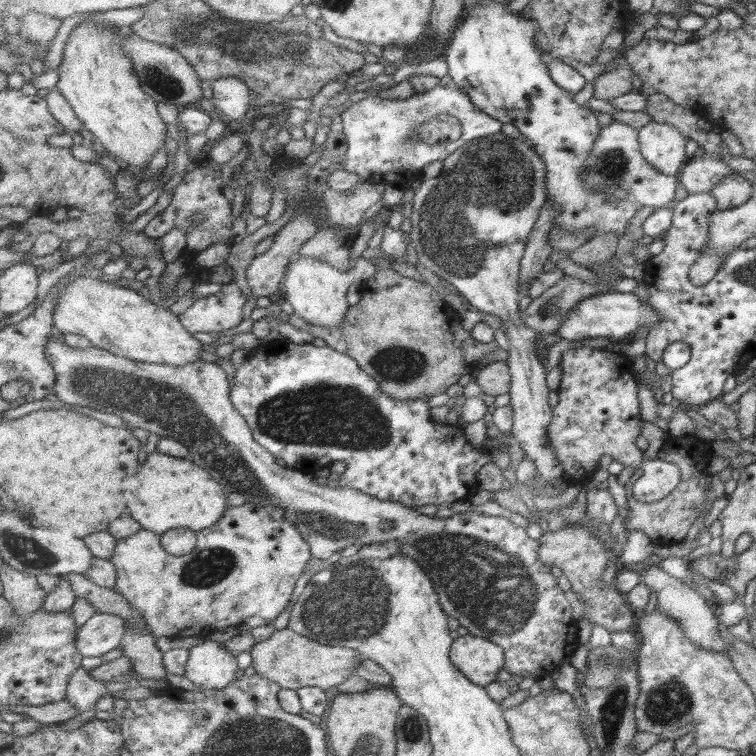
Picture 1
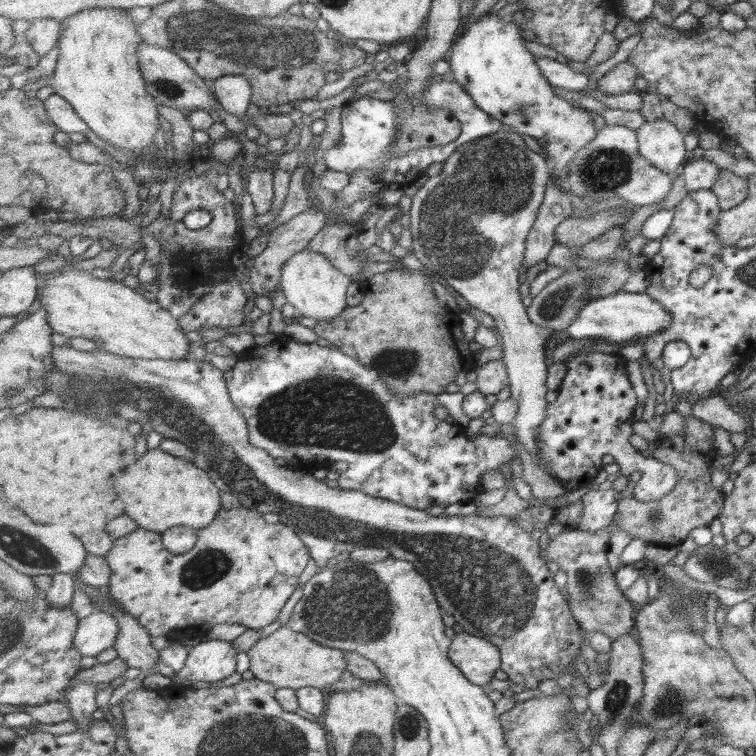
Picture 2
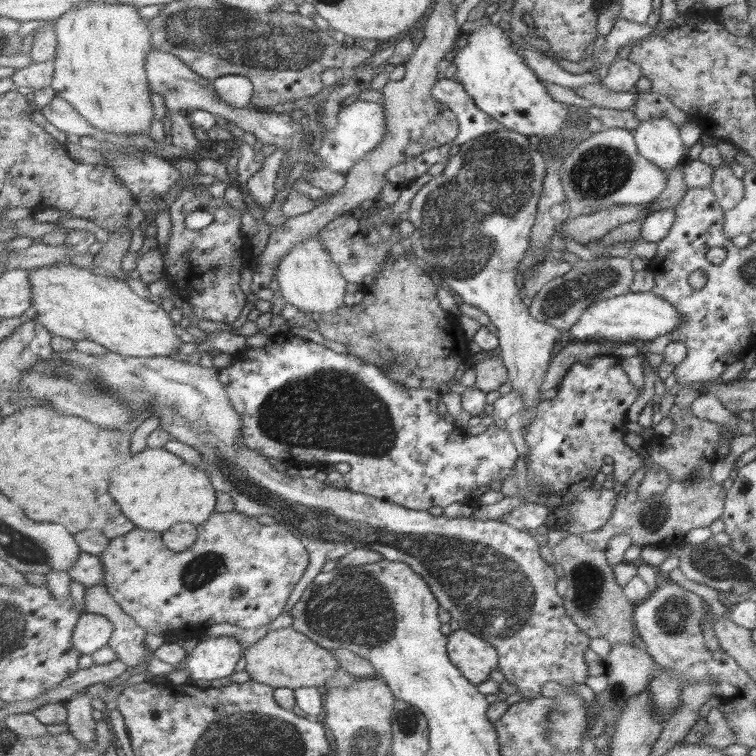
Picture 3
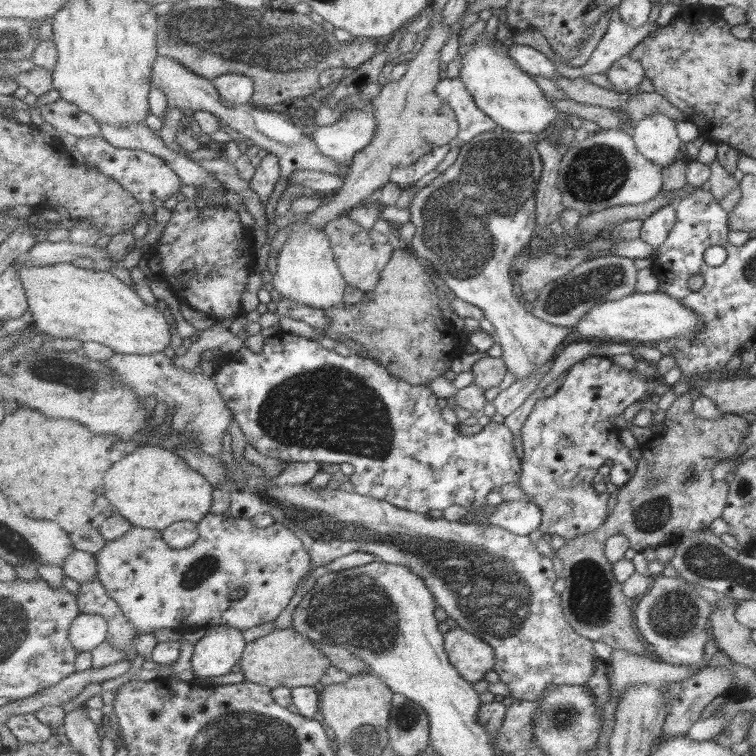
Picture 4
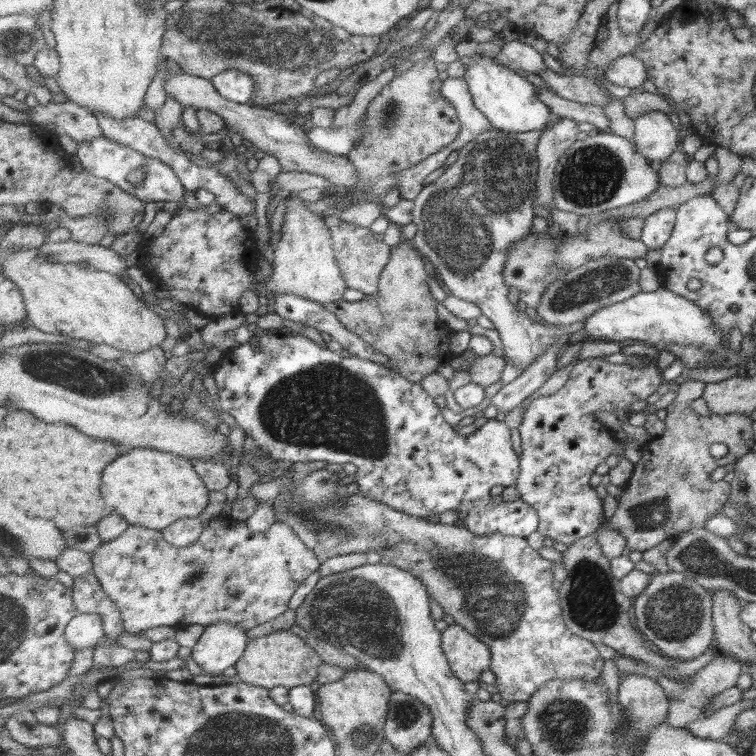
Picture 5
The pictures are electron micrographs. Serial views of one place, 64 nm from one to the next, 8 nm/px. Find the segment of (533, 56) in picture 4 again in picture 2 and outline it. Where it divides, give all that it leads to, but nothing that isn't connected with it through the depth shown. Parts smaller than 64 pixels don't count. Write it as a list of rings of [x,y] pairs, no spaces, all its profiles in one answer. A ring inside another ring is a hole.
[[[548,57],[536,58],[536,63],[543,76],[550,80],[551,87],[562,88],[569,92],[586,91],[589,78],[583,73],[573,72],[566,64],[559,63]]]

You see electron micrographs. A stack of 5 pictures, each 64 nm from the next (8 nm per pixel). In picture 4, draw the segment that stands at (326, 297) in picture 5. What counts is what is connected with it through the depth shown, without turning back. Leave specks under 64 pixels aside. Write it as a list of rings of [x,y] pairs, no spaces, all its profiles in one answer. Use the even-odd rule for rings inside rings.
[[[305,215],[291,216],[295,234],[281,248],[282,251],[278,252],[276,272],[270,279],[276,297],[291,299],[327,311],[328,308],[343,302],[343,294],[348,282],[334,257],[334,250],[324,229],[306,223],[304,218]]]

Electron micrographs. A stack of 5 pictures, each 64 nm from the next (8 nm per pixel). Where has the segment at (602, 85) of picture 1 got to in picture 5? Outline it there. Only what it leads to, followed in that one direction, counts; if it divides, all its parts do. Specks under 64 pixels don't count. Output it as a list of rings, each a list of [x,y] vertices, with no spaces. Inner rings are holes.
[[[633,55],[614,58],[604,70],[604,78],[615,86],[641,90],[646,72],[643,63]]]

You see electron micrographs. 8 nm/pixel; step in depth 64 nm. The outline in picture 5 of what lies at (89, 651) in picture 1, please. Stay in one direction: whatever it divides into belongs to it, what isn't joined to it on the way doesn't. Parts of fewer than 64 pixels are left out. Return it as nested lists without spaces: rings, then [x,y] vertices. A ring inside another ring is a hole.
[[[79,613],[71,619],[66,628],[66,639],[77,650],[95,648],[97,642],[105,636],[102,616],[95,613]]]

